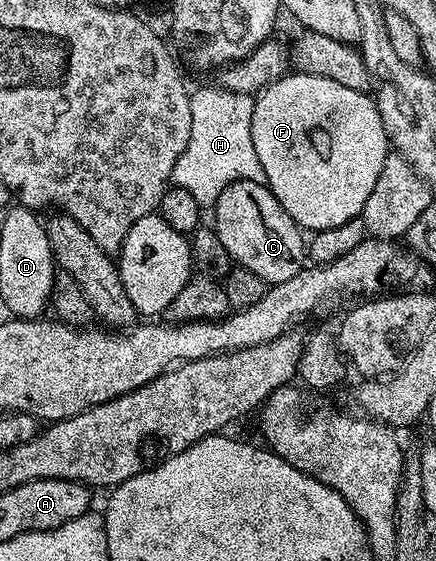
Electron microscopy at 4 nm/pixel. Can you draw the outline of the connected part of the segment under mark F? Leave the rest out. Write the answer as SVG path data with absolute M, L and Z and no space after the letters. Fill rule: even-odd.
M297 72L283 74L254 98L252 144L256 144L256 156L264 168L265 185L280 200L284 212L306 232L336 228L359 217L388 153L378 103L369 93L344 88L344 84L324 76Z

